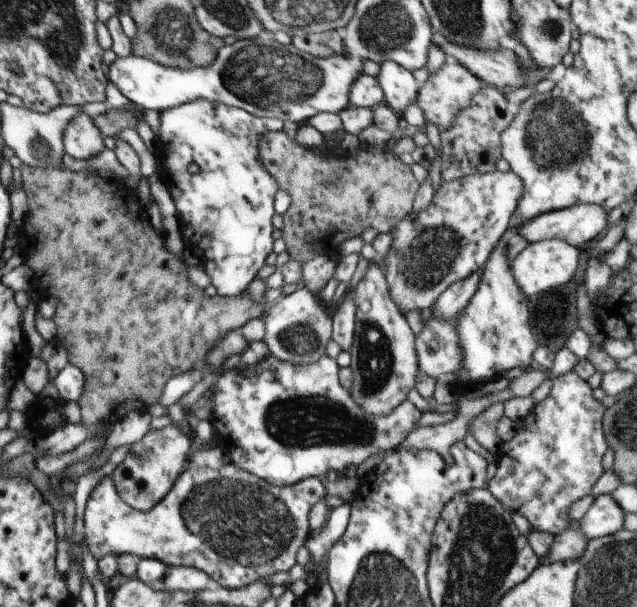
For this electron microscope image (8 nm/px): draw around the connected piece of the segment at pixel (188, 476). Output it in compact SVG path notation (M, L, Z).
M231 464L218 470L192 467L180 473L172 488L150 511L135 509L121 497L113 473L102 477L92 489L84 512L85 544L99 561L109 554L135 554L140 558L160 561L169 567L191 566L206 573L224 588L240 588L277 571L287 571L295 563L295 551L303 545L311 531L308 511L327 495L319 478L305 478L290 486L277 487L255 474Z

